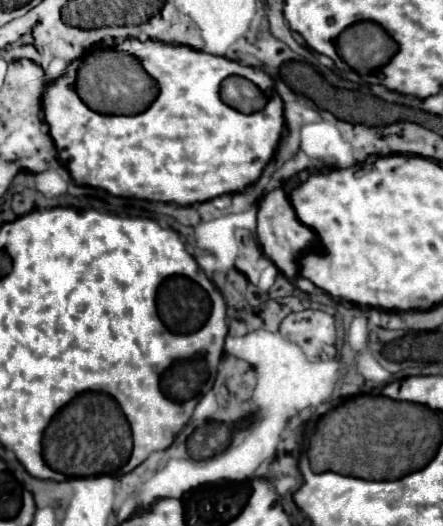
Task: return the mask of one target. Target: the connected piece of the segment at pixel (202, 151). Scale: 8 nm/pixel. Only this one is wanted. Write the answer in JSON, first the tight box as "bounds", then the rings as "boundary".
{"bounds":[43,38,283,206],"boundary":[[[129,38],[115,48],[137,56],[139,64],[155,80],[157,100],[145,112],[137,116],[107,116],[89,110],[73,88],[81,65],[77,60],[43,90],[43,120],[49,126],[59,160],[69,168],[75,184],[101,188],[123,198],[189,206],[215,196],[241,192],[261,176],[281,136],[283,104],[279,98],[271,98],[267,116],[265,110],[241,114],[221,102],[219,84],[227,76],[239,74],[262,91],[270,91],[272,97],[279,97],[274,91],[275,78],[263,70],[189,46]]]}

